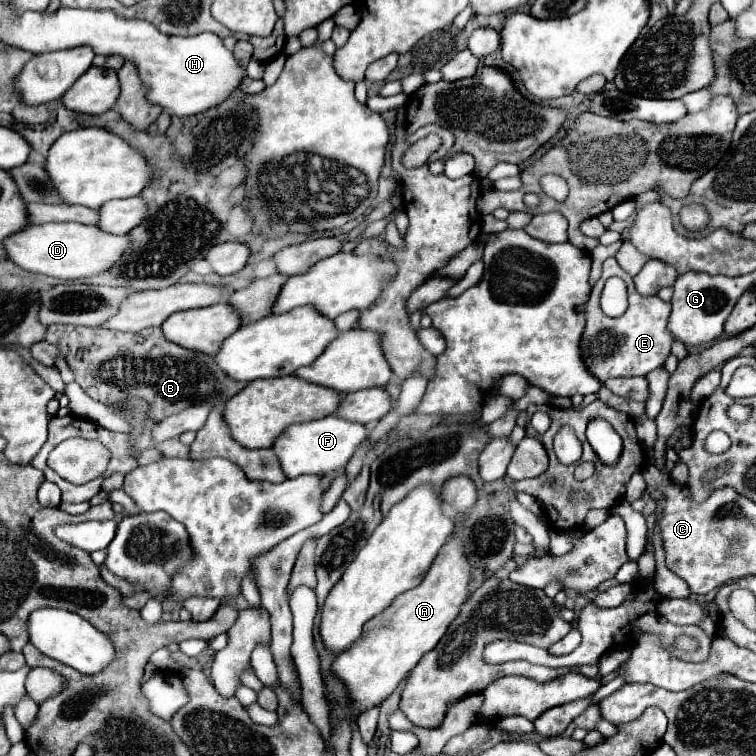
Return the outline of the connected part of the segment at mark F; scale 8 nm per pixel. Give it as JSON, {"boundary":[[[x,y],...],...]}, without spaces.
{"boundary":[[[336,416],[292,424],[274,440],[274,454],[280,462],[282,472],[288,478],[296,478],[302,474],[332,474],[342,470],[352,458],[354,450],[366,440],[366,428],[356,422],[346,422]]]}

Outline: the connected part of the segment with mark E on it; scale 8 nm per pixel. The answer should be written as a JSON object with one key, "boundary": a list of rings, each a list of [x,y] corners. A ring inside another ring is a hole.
{"boundary":[[[608,258],[602,264],[602,276],[596,282],[596,286],[592,288],[590,300],[588,304],[582,308],[586,312],[586,330],[582,334],[582,354],[584,354],[584,362],[590,368],[590,372],[596,374],[596,378],[600,378],[602,382],[606,382],[608,378],[632,378],[632,376],[646,376],[648,372],[664,366],[668,354],[670,354],[670,346],[674,342],[674,338],[670,338],[670,334],[666,334],[666,322],[670,316],[670,304],[660,300],[658,296],[650,296],[650,298],[642,298],[636,290],[634,290],[634,282],[632,276],[626,274],[616,258]],[[612,276],[618,276],[626,282],[628,286],[628,310],[620,316],[620,318],[608,318],[606,314],[602,314],[600,310],[600,294],[604,288],[604,282]]]}

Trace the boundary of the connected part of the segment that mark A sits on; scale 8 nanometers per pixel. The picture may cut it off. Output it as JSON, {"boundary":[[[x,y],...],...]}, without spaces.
{"boundary":[[[454,536],[446,542],[446,546],[442,546],[424,580],[406,594],[400,594],[382,614],[378,614],[378,618],[372,618],[364,626],[362,642],[342,652],[344,678],[336,678],[346,688],[352,716],[380,706],[398,688],[400,680],[408,676],[410,670],[406,668],[406,664],[398,666],[394,664],[394,658],[398,658],[398,662],[418,662],[438,644],[438,640],[446,634],[450,622],[458,616],[462,600],[470,596],[468,578],[470,564],[466,562],[466,554],[462,554],[462,540]]]}

